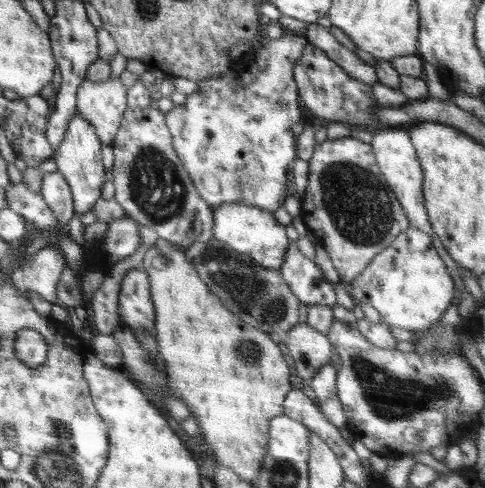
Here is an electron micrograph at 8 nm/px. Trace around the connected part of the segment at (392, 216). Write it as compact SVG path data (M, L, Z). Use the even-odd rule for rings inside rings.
M354 137L326 139L317 143L311 160L308 160L308 183L300 199L301 213L298 224L302 230L310 230L317 243L329 253L340 282L350 283L366 266L385 250L398 234L410 227L410 222L394 195L389 183L377 166L372 146Z

